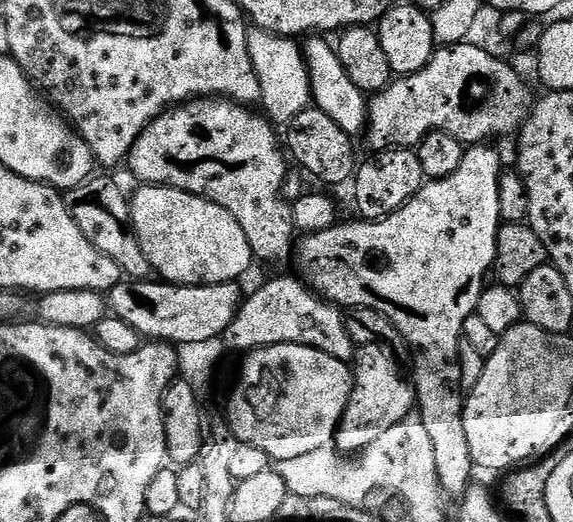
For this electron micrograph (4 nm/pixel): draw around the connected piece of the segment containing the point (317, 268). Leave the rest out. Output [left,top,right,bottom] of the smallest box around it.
[296,144,504,446]

